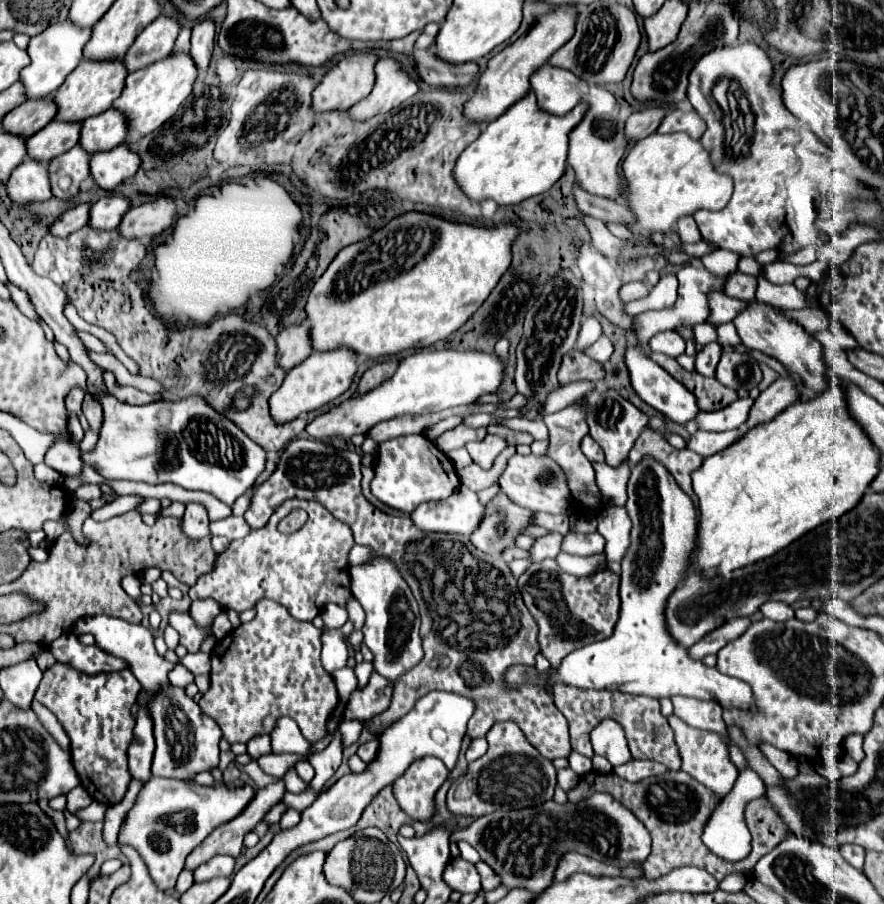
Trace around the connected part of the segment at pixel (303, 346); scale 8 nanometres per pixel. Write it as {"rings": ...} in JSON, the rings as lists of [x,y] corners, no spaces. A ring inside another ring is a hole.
{"rings":[[[302,323],[298,327],[286,327],[276,337],[276,361],[278,367],[284,371],[290,371],[292,367],[300,365],[310,353],[308,345],[308,325]]]}

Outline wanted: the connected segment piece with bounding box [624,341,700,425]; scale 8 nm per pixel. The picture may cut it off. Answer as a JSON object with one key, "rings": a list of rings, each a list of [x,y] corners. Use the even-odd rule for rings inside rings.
{"rings":[[[628,341],[628,347],[626,347],[626,353],[624,353],[624,363],[628,367],[628,373],[630,373],[630,383],[632,383],[632,389],[636,391],[636,395],[648,403],[650,407],[654,407],[656,411],[660,411],[666,419],[674,421],[674,423],[680,423],[680,425],[686,425],[688,421],[692,421],[692,417],[700,411],[698,405],[696,405],[696,397],[682,385],[678,383],[676,379],[670,377],[670,373],[666,373],[660,365],[656,365],[648,353],[646,353],[646,347],[634,343],[634,341]]]}

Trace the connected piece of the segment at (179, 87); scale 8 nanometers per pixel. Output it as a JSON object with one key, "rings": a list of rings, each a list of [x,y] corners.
{"rings":[[[172,53],[164,61],[152,63],[146,69],[140,69],[136,73],[130,73],[126,77],[126,85],[120,93],[120,97],[114,101],[114,109],[118,109],[128,123],[128,131],[138,131],[142,137],[158,129],[164,121],[168,121],[178,107],[184,103],[184,99],[192,93],[192,85],[196,81],[196,65],[190,59],[190,55]]]}

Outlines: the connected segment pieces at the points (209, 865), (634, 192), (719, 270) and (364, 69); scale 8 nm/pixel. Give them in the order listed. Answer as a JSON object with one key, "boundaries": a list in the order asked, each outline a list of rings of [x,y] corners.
{"boundaries":[[[[216,855],[210,861],[202,863],[198,869],[194,869],[194,881],[202,883],[214,877],[228,877],[234,871],[234,859],[230,855]]],[[[652,133],[638,141],[622,163],[622,175],[628,183],[626,205],[634,215],[634,223],[626,227],[646,241],[650,241],[656,231],[662,235],[670,233],[678,219],[698,209],[724,209],[734,193],[732,177],[718,173],[710,159],[710,151],[686,133]]],[[[716,249],[716,251],[712,251],[712,253],[708,253],[708,255],[702,257],[702,265],[704,265],[706,271],[710,271],[712,275],[724,277],[724,275],[728,275],[730,271],[736,269],[738,257],[736,257],[736,253],[728,253],[726,249]]],[[[356,53],[352,57],[344,57],[322,77],[320,85],[312,91],[312,111],[326,113],[326,111],[346,111],[366,95],[370,95],[374,85],[374,63],[378,61],[372,53]]]]}

